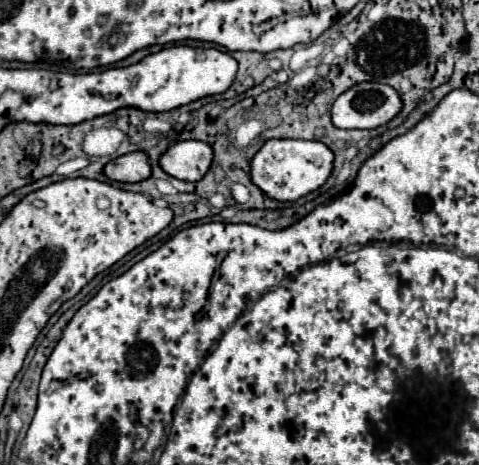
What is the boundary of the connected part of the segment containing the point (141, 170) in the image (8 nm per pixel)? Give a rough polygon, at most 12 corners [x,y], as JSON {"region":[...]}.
{"region":[[145,152],[111,160],[105,176],[117,182],[141,182],[151,176]]}

